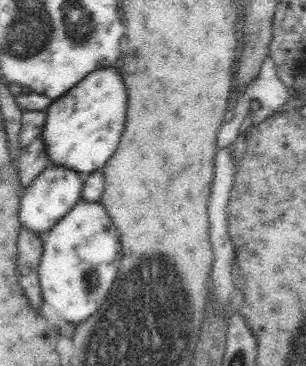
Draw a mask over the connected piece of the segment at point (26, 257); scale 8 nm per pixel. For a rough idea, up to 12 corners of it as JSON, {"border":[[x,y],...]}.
{"border":[[22,226],[18,277],[30,305],[45,305],[39,283],[43,236]]}

